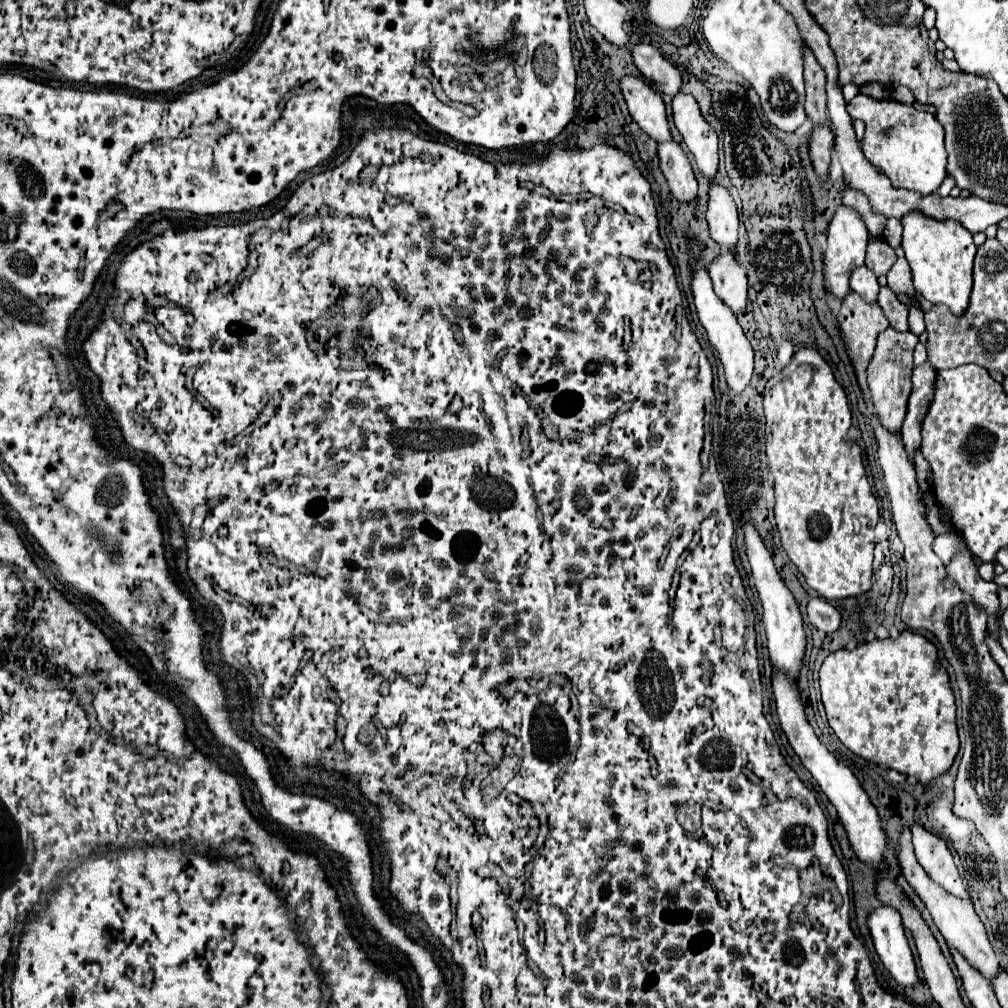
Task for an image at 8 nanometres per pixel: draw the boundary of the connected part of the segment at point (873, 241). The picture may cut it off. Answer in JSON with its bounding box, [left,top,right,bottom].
[866,238,896,276]

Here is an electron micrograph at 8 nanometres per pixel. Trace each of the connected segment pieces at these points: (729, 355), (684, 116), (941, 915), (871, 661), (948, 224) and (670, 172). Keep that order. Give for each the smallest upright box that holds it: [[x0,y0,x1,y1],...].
[[692,266,754,394],[672,92,718,182],[898,830,1002,980],[820,630,960,784],[902,212,976,316],[658,140,698,204]]

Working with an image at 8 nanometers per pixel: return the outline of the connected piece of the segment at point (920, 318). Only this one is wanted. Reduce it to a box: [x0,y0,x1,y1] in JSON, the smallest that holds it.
[898,296,926,336]

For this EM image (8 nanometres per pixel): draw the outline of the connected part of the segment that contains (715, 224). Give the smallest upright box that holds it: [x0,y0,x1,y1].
[706,184,740,256]

